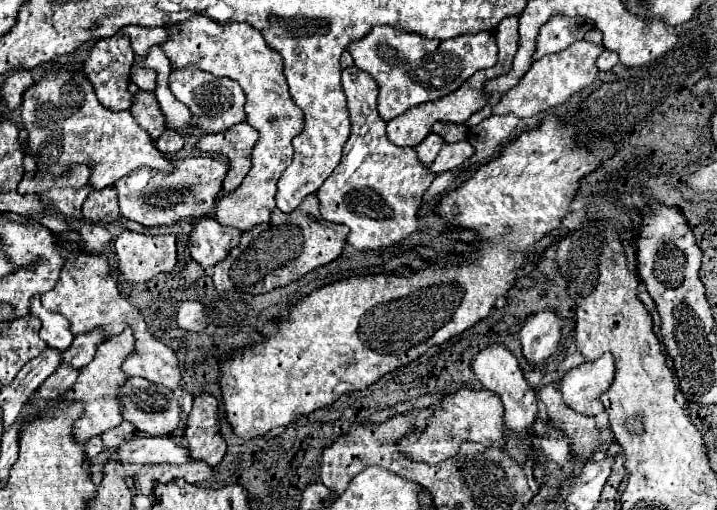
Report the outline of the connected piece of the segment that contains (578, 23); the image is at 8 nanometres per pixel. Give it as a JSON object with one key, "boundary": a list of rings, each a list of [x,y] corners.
{"boundary":[[[555,16],[551,18],[543,30],[537,36],[537,50],[535,60],[565,50],[577,40],[583,40],[583,34],[587,30],[595,28],[593,22],[587,22],[585,18],[567,18],[567,16]]]}

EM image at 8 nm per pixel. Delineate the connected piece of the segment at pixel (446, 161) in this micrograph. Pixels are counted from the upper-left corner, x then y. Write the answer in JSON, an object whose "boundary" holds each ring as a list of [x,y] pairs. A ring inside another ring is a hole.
{"boundary":[[[463,140],[463,142],[457,142],[457,144],[445,144],[441,148],[441,152],[437,154],[435,162],[429,166],[435,174],[439,172],[447,172],[447,170],[453,170],[453,168],[459,168],[463,166],[471,156],[475,154],[475,148]]]}

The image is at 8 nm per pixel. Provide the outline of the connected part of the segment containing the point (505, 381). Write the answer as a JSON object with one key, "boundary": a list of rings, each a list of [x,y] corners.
{"boundary":[[[493,344],[493,346],[487,346],[483,348],[471,362],[471,370],[475,372],[477,380],[483,384],[485,390],[491,390],[495,392],[503,404],[505,404],[505,424],[511,432],[521,432],[521,434],[527,434],[535,422],[535,416],[539,412],[537,408],[537,398],[533,394],[533,390],[529,388],[521,368],[519,368],[519,362],[517,358],[511,354],[511,350],[507,350],[507,346],[503,344]]]}

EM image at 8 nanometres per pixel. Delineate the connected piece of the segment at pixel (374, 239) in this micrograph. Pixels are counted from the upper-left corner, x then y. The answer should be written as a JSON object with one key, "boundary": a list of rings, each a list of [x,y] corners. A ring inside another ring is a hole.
{"boundary":[[[349,66],[343,70],[343,92],[347,96],[347,110],[351,120],[351,136],[343,148],[341,164],[333,170],[333,174],[323,182],[317,190],[317,198],[321,202],[321,214],[329,222],[339,222],[349,226],[347,242],[357,250],[375,250],[379,246],[391,246],[403,238],[407,238],[417,228],[417,210],[423,202],[423,194],[435,180],[435,174],[417,160],[415,148],[399,148],[385,134],[385,122],[377,114],[377,94],[379,86],[371,74],[359,70],[357,66]]]}

